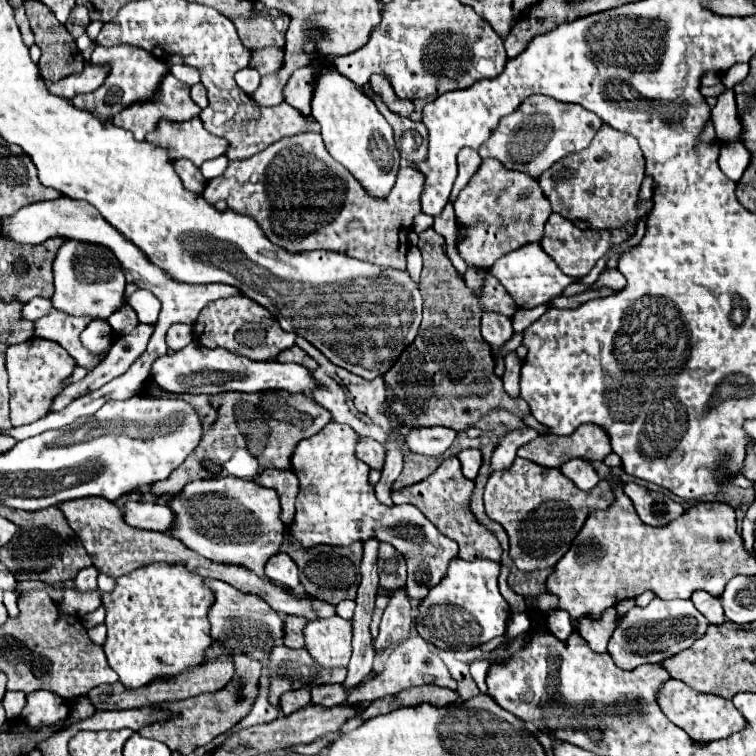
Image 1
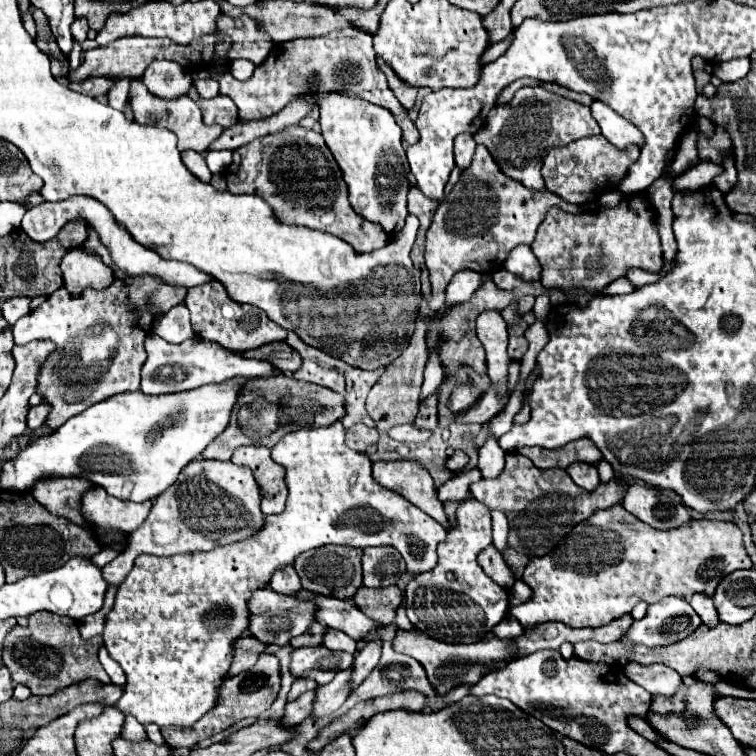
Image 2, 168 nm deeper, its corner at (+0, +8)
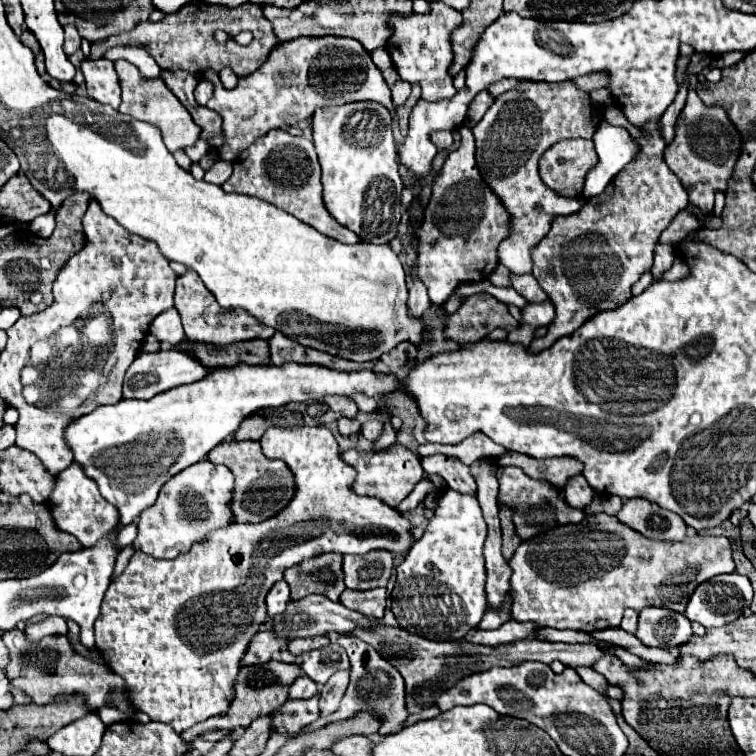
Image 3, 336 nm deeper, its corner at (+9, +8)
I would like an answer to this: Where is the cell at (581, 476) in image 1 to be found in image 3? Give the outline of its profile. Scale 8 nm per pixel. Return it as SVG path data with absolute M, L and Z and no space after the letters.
M582 474L572 476L564 486L564 498L574 508L586 508L592 502L592 488Z

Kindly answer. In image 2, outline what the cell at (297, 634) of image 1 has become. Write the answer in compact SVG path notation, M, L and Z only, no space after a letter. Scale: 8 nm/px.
M315 622L313 626L311 626L311 632L307 632L307 634L303 634L303 636L297 636L297 638L293 638L289 644L293 646L293 648L303 648L303 646L319 646L319 644L323 644L323 632L327 632L319 622Z

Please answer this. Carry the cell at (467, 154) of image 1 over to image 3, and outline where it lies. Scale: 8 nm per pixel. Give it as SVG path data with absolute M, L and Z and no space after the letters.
M442 130L442 132L434 132L434 144L438 144L440 150L450 148L450 146L454 144L454 136L452 136L452 132L446 132L446 130Z

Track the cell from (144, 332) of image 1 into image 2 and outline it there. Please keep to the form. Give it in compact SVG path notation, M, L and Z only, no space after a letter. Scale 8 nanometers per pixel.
M39 404L39 406L31 408L31 410L29 410L29 414L27 414L27 428L29 428L29 430L39 428L39 426L45 422L45 418L47 418L47 412L49 412L49 410L51 410L51 408L49 408L49 404Z

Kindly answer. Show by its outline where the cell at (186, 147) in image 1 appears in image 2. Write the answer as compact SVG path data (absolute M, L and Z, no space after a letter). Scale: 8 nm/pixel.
M139 78L131 80L129 104L131 104L133 118L135 118L139 124L161 126L161 128L167 128L167 130L175 132L177 138L179 138L179 150L195 150L195 152L199 152L199 154L205 154L205 152L207 152L207 146L209 146L209 144L219 136L219 132L223 130L223 128L219 128L217 124L215 124L215 126L203 124L201 110L199 110L199 106L197 106L189 96L181 96L179 100L163 100L163 98L159 98L159 96L151 96L151 92L147 92L145 84L143 84Z

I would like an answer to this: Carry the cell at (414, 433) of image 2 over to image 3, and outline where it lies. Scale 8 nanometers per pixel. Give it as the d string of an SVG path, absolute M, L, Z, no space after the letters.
M368 420L368 422L364 422L362 424L362 428L360 428L360 432L362 432L362 436L364 438L368 438L368 440L378 440L380 438L380 434L382 434L382 428L384 428L384 424L380 422L380 420Z

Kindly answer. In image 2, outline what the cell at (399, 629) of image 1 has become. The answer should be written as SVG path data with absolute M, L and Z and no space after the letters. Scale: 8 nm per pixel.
M371 642L361 652L355 654L353 674L351 674L351 690L355 690L371 674L379 656L381 656L381 644L379 642Z

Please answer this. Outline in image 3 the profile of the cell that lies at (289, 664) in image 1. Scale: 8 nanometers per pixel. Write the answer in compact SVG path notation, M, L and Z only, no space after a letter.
M330 644L312 652L304 652L300 668L308 678L312 678L316 684L322 686L328 682L328 678L334 672L342 668L350 668L350 662L348 662L346 652L340 646Z

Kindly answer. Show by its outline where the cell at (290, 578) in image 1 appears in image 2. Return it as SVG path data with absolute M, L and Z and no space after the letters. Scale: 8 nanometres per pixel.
M287 566L287 568L279 570L279 572L275 572L269 588L273 592L283 594L283 596L295 596L301 590L301 582L299 582L299 576L297 576L295 568Z

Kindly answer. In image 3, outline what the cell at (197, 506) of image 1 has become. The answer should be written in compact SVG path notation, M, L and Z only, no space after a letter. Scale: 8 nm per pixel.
M206 458L198 464L192 464L190 468L184 468L160 488L158 500L138 516L138 536L132 542L132 548L152 558L176 558L180 556L180 552L182 554L188 552L196 542L202 542L210 532L228 528L234 522L230 508L232 494L234 494L234 474L230 472L230 468L222 464L212 464Z

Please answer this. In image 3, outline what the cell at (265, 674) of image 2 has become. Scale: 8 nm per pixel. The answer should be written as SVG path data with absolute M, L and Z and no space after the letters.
M270 660L266 664L258 664L258 666L244 666L240 672L238 672L238 680L234 684L234 690L236 690L236 698L232 700L230 708L228 708L228 714L220 714L220 716L212 716L208 718L204 724L198 724L190 730L184 730L180 736L186 744L190 744L196 736L200 736L202 732L208 732L208 730L236 730L236 728L246 728L250 726L258 716L264 716L264 714L270 714L274 710L280 708L280 704L284 704L288 700L288 686L290 682L294 682L298 676L300 676L300 668L296 664L286 664L286 662L276 662L276 660Z

